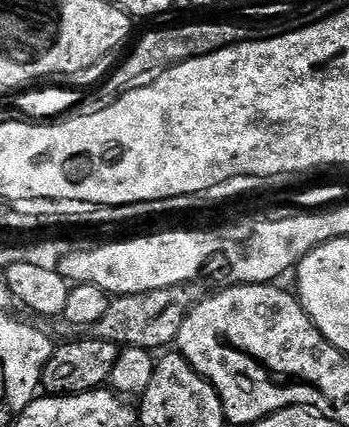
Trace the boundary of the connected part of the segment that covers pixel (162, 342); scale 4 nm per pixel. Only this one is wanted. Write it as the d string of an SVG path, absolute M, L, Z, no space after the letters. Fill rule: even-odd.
M179 286L156 290L148 294L115 296L111 299L104 318L100 318L100 322L90 327L89 335L95 340L112 342L122 348L165 349L177 341L182 319L195 303L196 296L193 296L190 290L189 287Z

